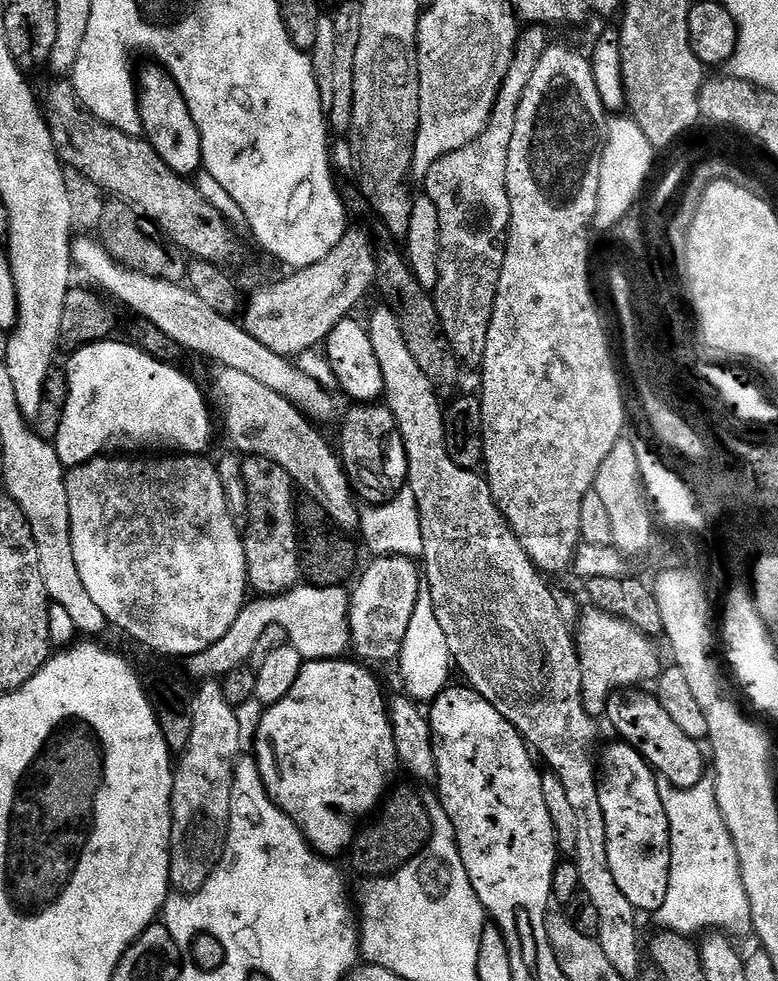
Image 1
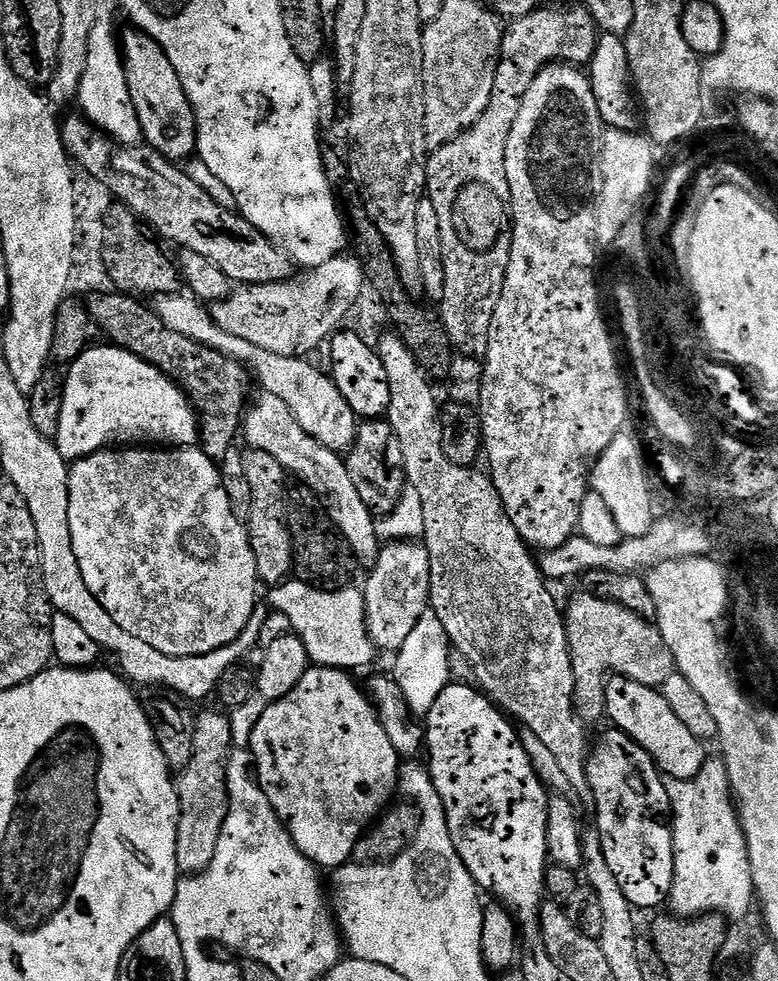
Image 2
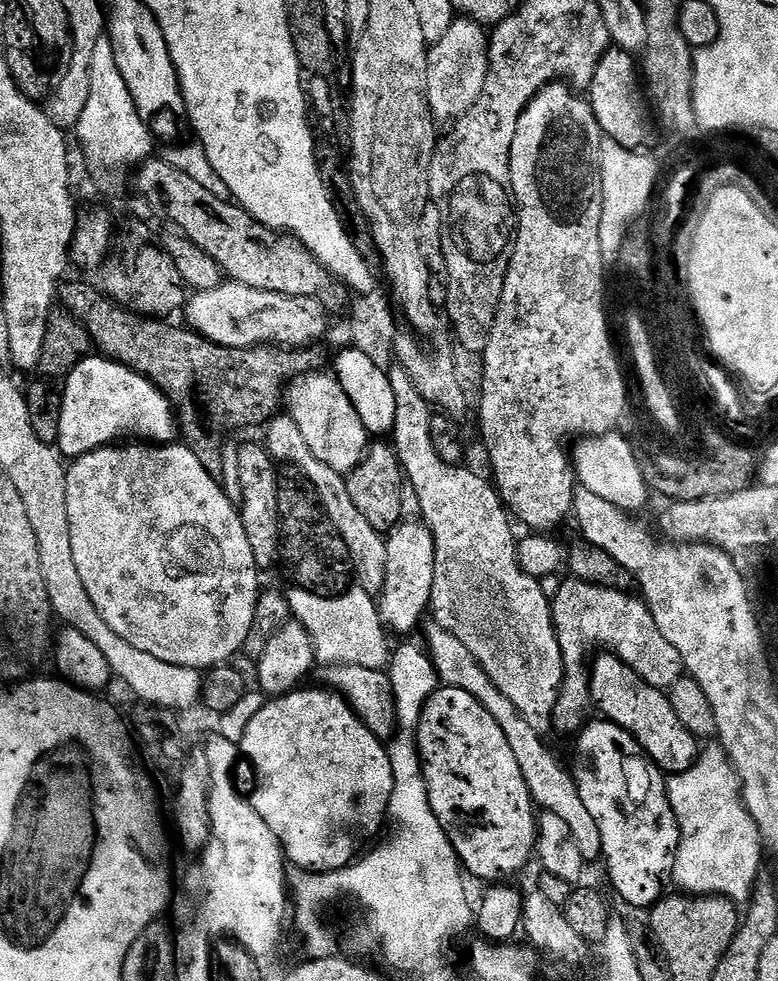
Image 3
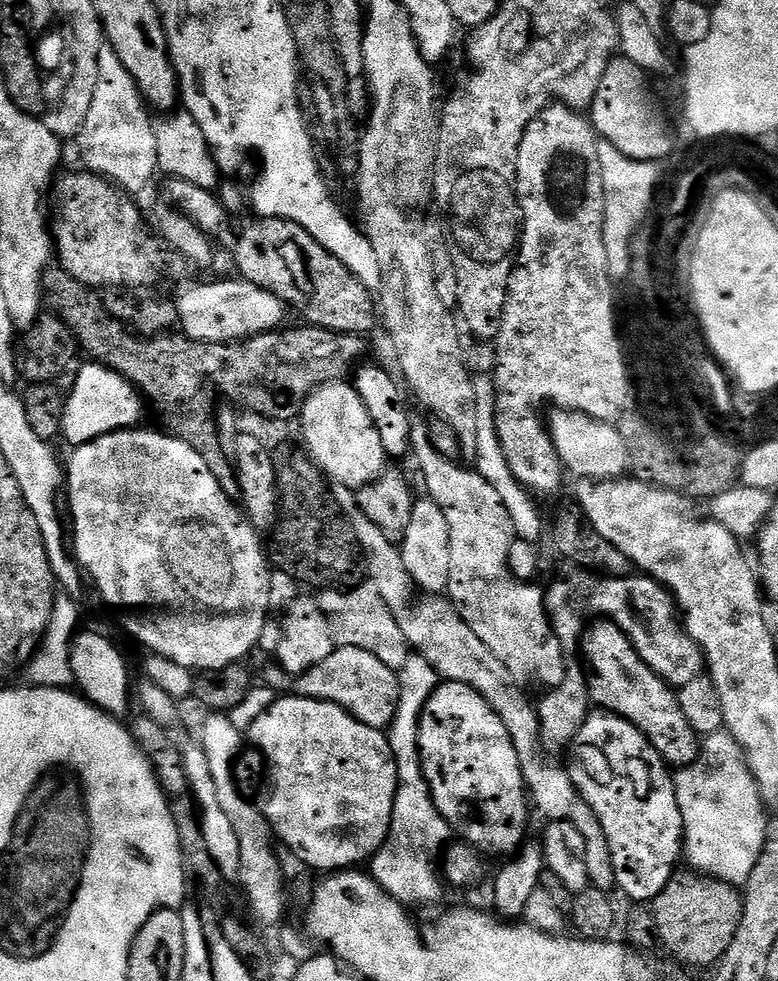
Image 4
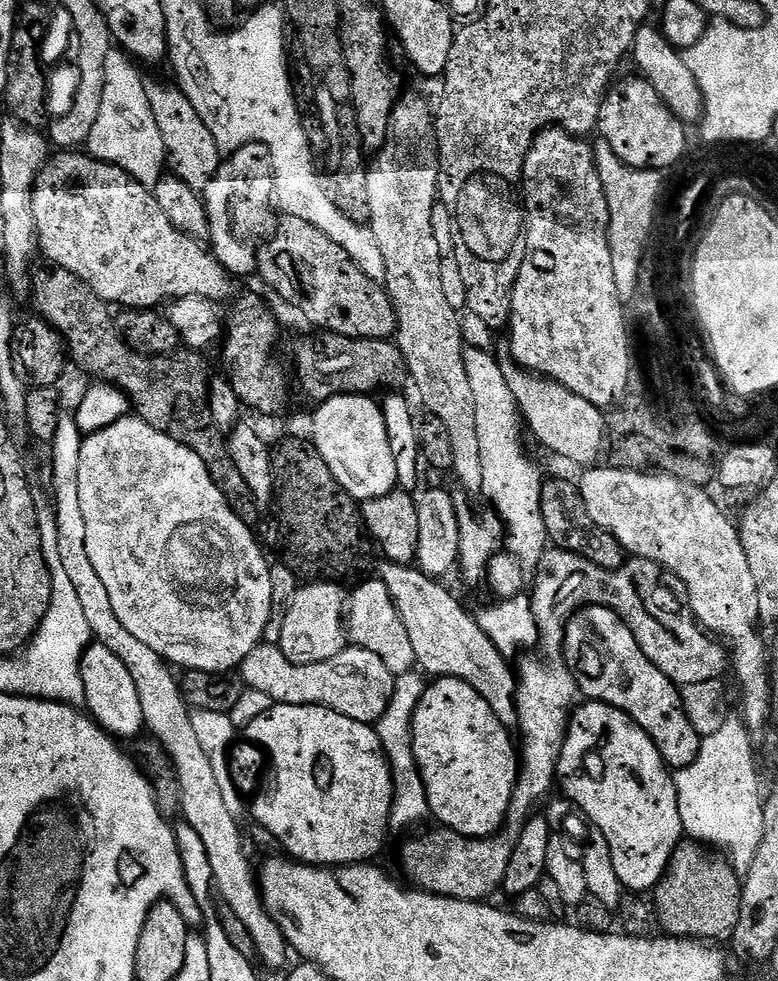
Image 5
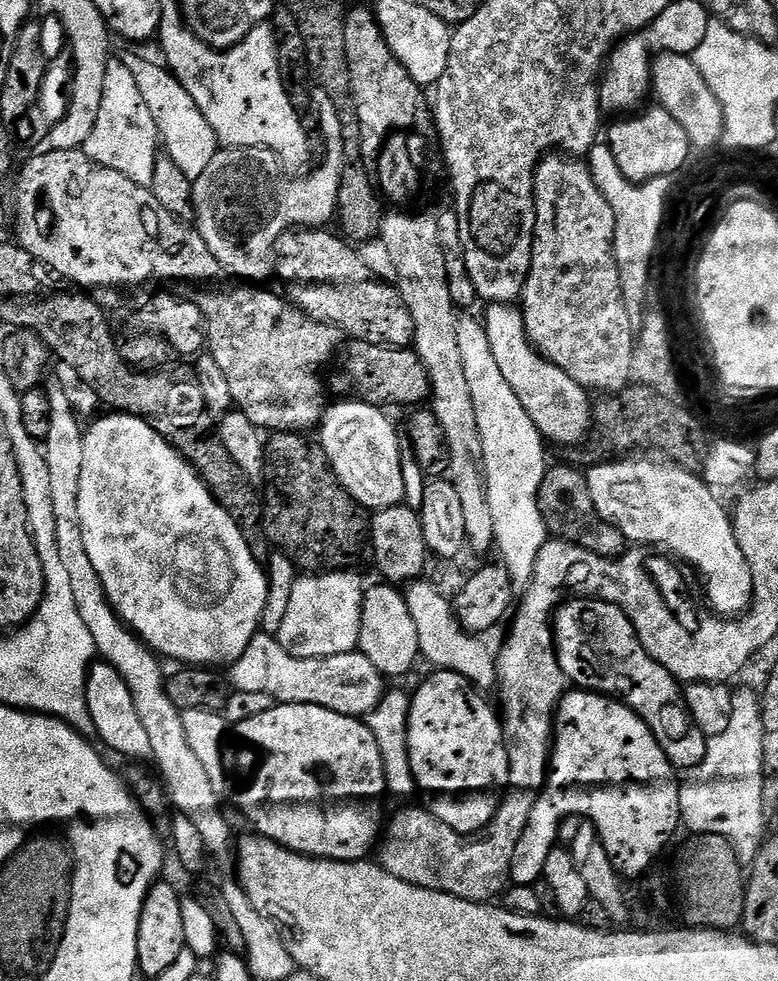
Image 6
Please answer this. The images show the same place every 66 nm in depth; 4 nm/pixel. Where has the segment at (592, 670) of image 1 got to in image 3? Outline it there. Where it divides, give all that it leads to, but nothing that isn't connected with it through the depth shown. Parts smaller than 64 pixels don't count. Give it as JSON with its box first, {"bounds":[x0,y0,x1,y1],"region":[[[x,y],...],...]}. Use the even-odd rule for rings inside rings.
{"bounds":[551,578,685,734],"region":[[[568,578],[568,581],[551,597],[552,617],[558,640],[564,651],[564,687],[556,703],[555,727],[576,734],[594,716],[592,703],[592,674],[590,661],[597,651],[596,640],[601,649],[626,662],[650,686],[671,690],[674,682],[685,675],[684,659],[678,650],[666,642],[651,607],[639,595],[619,588],[607,588],[585,580]],[[588,628],[596,628],[596,640]],[[593,651],[593,652],[592,652]],[[589,659],[589,660],[588,660]]]}

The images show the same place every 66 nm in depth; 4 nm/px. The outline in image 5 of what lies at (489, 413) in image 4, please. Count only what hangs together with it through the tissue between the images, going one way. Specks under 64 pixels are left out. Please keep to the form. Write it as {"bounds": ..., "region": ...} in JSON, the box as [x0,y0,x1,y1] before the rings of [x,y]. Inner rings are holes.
{"bounds":[465,347,550,574],"region":[[[465,347],[466,378],[470,378],[470,391],[474,394],[474,415],[478,421],[478,443],[482,450],[482,492],[488,495],[491,507],[497,516],[504,521],[506,529],[506,550],[514,558],[520,560],[525,574],[535,573],[545,552],[550,547],[546,522],[542,522],[542,506],[540,505],[540,486],[542,475],[536,464],[524,453],[524,436],[520,407],[514,402],[514,394],[510,394],[510,386],[506,386],[506,374],[502,374],[499,359],[480,348]]]}

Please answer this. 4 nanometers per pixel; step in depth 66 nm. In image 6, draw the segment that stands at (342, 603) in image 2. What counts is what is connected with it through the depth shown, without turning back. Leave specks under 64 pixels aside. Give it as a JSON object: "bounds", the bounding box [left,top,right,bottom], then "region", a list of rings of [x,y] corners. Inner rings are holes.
{"bounds":[358,582,421,678],"region":[[[379,582],[367,589],[362,606],[362,622],[360,623],[360,643],[358,651],[386,678],[404,676],[416,660],[421,659],[418,646],[418,629],[414,627],[414,618],[410,618],[410,608],[404,601],[404,592],[399,587],[387,582]]]}

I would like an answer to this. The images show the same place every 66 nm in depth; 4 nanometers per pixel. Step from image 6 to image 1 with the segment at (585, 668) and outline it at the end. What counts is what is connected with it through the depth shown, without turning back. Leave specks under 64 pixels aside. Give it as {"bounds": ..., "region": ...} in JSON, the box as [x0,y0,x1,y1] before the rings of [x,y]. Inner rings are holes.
{"bounds":[606,686,706,788],"region":[[[640,686],[616,689],[608,699],[606,720],[612,723],[613,730],[620,735],[617,737],[623,743],[642,754],[644,761],[654,769],[659,779],[670,781],[676,788],[698,786],[698,782],[706,776],[706,752],[701,741],[685,734],[670,719],[670,714],[662,710],[662,702],[658,702],[655,694],[644,691],[648,690]]]}

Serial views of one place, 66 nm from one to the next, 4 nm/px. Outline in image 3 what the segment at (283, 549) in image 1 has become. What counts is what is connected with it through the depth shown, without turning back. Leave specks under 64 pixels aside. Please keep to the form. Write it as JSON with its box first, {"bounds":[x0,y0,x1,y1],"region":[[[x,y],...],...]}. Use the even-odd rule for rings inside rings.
{"bounds":[238,444,282,570],"region":[[[240,444],[238,450],[238,478],[242,478],[244,502],[240,517],[244,520],[250,548],[254,550],[257,565],[267,570],[282,556],[282,507],[280,508],[280,476],[276,473],[277,461],[273,460],[267,447],[260,444]]]}

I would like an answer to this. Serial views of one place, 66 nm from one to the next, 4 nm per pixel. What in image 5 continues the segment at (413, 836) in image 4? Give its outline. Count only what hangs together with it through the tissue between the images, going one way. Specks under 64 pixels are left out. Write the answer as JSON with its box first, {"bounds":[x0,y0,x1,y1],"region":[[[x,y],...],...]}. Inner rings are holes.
{"bounds":[374,671,430,829],"region":[[[419,671],[403,672],[402,675],[397,676],[394,682],[394,694],[390,698],[390,706],[386,706],[386,712],[374,725],[392,771],[392,818],[390,824],[393,829],[408,828],[411,824],[418,823],[419,820],[429,819],[430,816],[426,786],[422,782],[422,774],[418,762],[414,758],[414,746],[412,745],[414,710],[422,698],[425,687],[425,677]]]}

